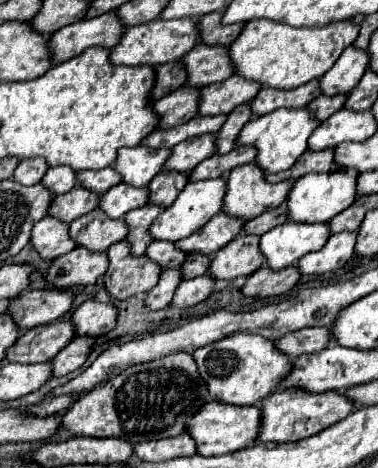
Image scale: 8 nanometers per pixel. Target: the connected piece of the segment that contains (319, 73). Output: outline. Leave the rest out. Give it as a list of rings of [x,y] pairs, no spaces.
[[[252,20],[230,46],[230,56],[236,72],[244,78],[256,80],[262,86],[290,90],[314,78],[322,78],[340,58],[342,50],[354,44],[358,32],[360,26],[352,20],[338,20],[334,24],[326,24],[326,28],[290,28],[274,20]]]

